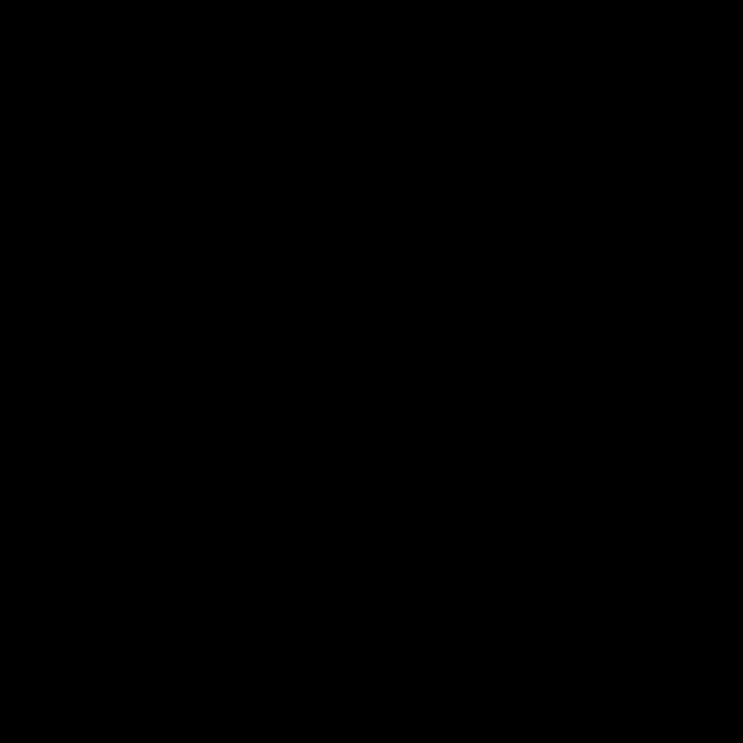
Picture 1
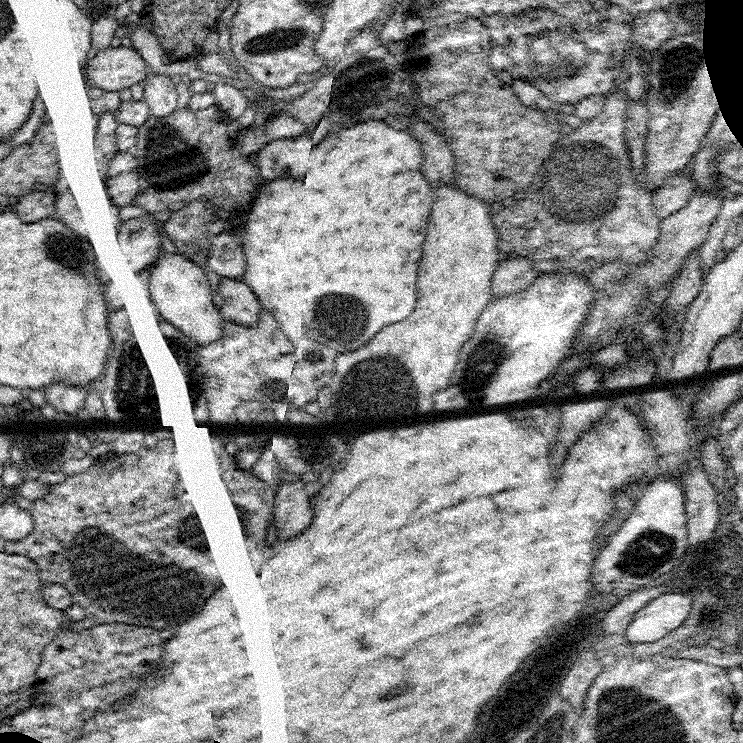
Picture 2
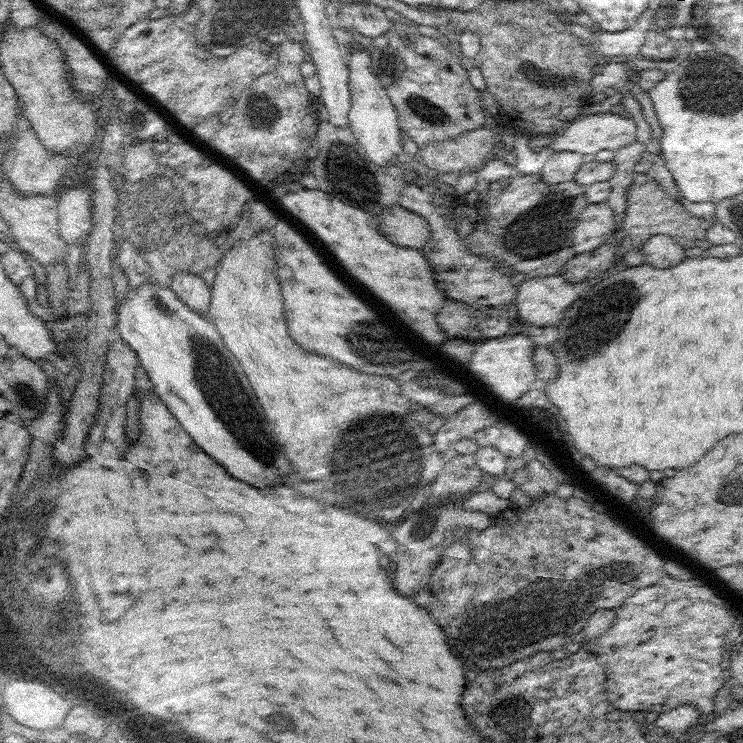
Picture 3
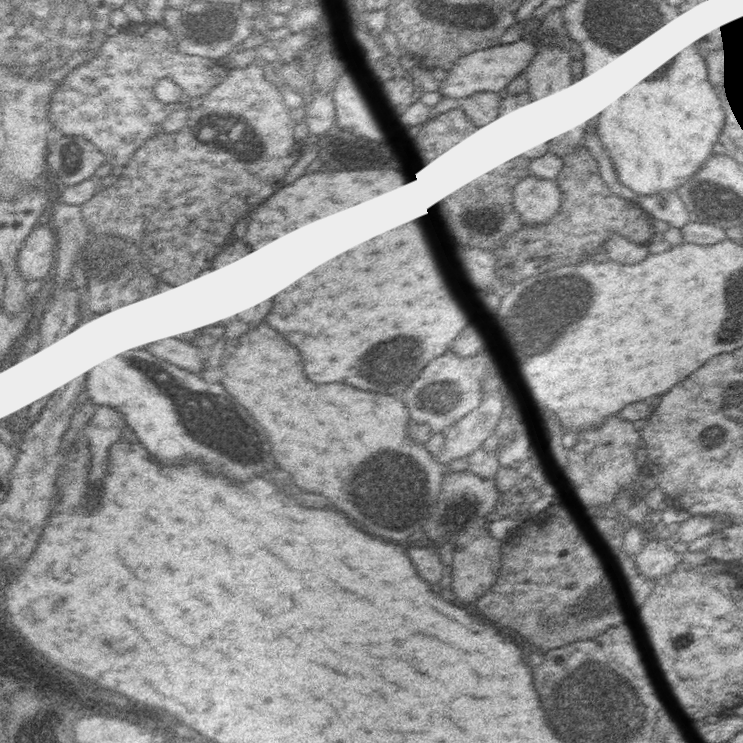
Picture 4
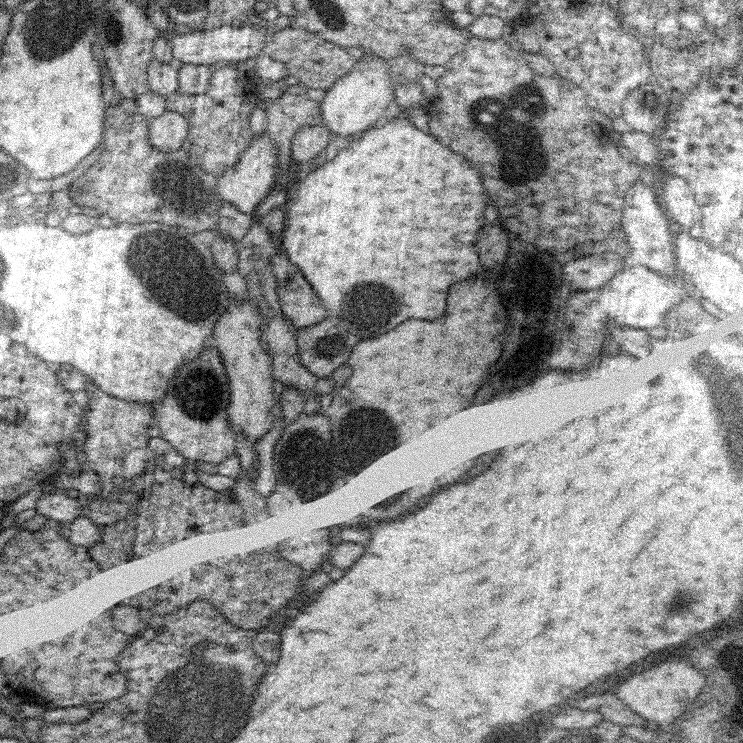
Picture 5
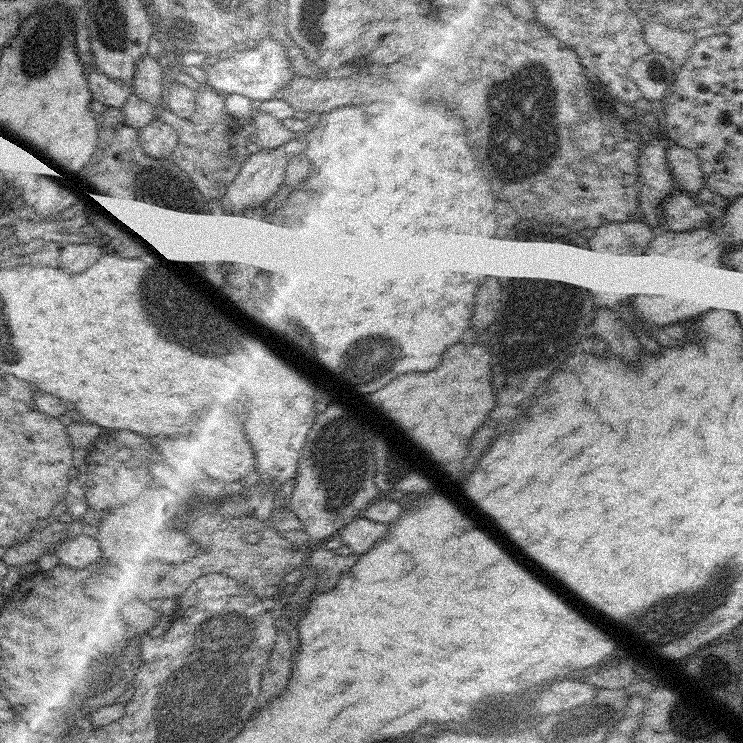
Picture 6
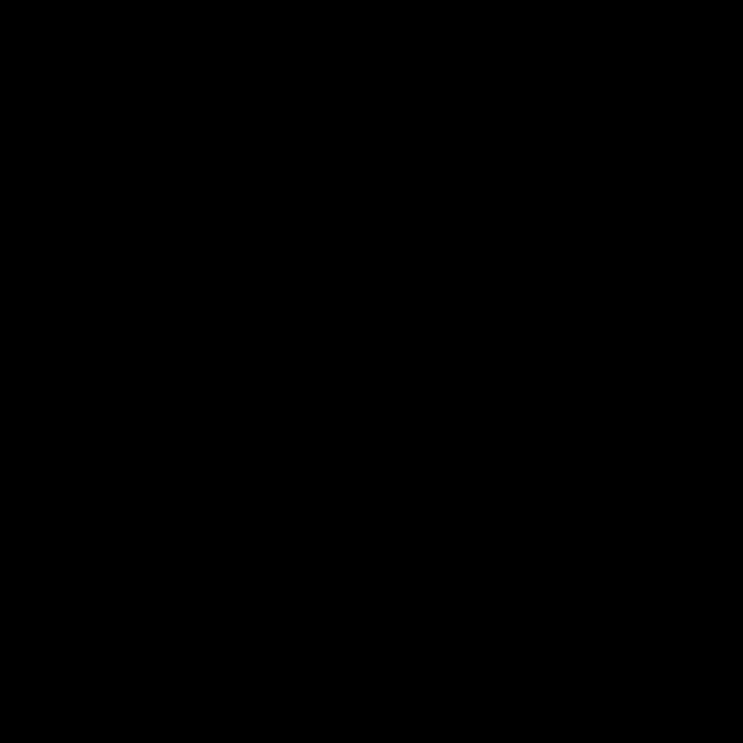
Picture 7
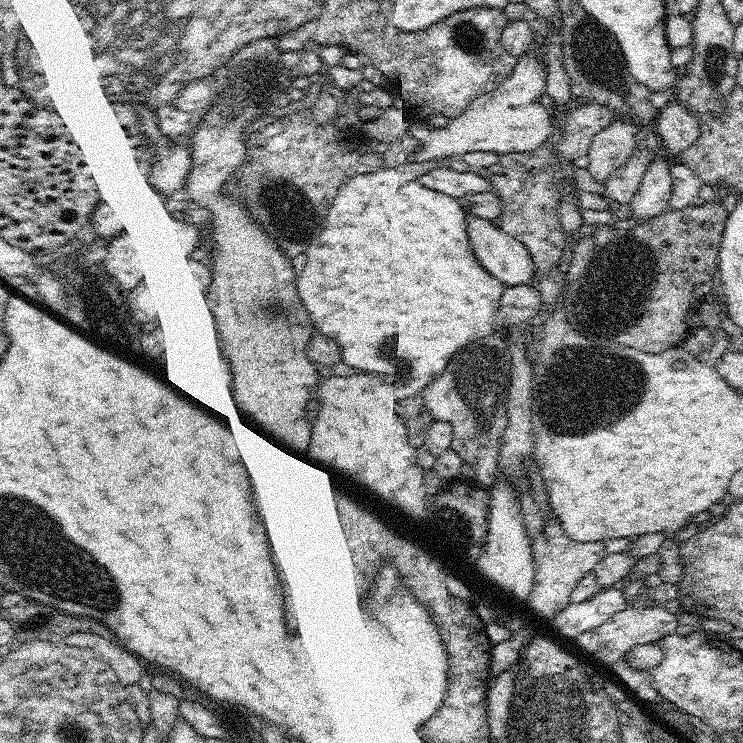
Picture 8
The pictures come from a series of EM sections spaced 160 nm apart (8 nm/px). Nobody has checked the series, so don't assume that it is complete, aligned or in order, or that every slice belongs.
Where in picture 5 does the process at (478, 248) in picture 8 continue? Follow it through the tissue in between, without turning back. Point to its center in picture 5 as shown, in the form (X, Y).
(356, 104)

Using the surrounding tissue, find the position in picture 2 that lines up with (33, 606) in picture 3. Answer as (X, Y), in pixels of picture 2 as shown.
(668, 536)

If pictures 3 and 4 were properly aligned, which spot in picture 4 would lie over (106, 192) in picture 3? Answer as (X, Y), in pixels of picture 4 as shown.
(57, 240)

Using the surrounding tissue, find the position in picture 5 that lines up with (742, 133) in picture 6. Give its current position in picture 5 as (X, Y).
(727, 154)

